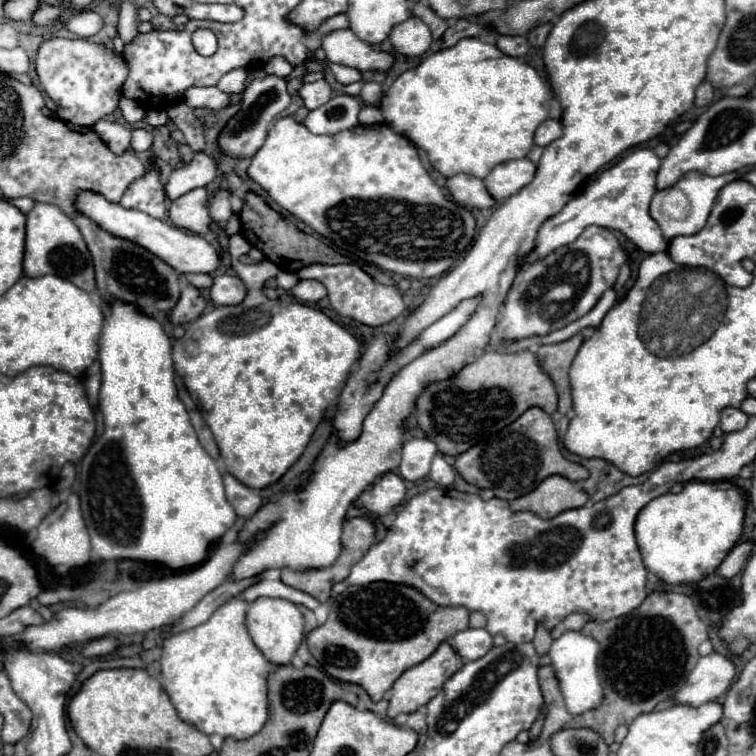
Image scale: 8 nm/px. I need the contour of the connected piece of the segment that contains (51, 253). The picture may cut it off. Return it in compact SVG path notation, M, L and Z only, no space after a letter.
M36 202L34 208L26 214L26 248L24 248L24 276L36 278L46 274L56 274L70 280L78 288L92 292L94 290L94 266L92 256L86 248L86 242L72 222L58 206Z

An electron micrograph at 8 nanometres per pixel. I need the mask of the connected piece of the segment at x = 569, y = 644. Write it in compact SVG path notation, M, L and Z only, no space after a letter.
M574 630L564 632L558 640L552 642L548 650L548 656L552 660L560 684L560 692L566 702L566 710L574 716L598 708L604 698L600 678L598 678L598 652L600 652L600 644L592 636L584 636L582 632L574 632Z

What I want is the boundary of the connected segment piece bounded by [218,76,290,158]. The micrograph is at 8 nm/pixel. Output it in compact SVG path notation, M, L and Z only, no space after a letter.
M266 76L266 78L260 78L260 80L252 80L244 88L244 94L242 94L242 100L240 100L240 110L222 128L222 132L218 136L218 146L224 150L226 156L232 156L232 158L254 156L260 150L260 146L264 144L270 122L282 110L286 110L288 104L290 104L290 94L286 92L286 80L284 78Z

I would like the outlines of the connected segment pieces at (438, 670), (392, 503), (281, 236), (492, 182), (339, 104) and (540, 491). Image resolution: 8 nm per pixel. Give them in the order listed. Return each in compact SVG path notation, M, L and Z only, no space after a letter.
M442 642L432 656L428 656L426 660L422 660L420 664L408 668L392 686L390 690L390 706L388 706L388 718L396 718L398 714L410 714L416 712L420 706L428 704L444 686L444 682L462 668L462 658L452 650L452 646L448 642Z
M386 472L372 484L372 488L364 490L356 498L354 506L366 508L378 516L386 516L392 508L402 504L404 496L406 496L404 480L396 472Z
M248 192L244 196L244 208L240 210L240 222L242 222L240 234L252 246L260 248L270 262L274 262L276 266L280 266L286 272L298 272L300 268L310 266L310 264L340 264L340 262L344 262L344 256L334 252L332 248L328 248L322 238L300 232L292 222L282 218L260 196L256 196L252 192Z
M528 158L508 160L502 162L500 166L494 166L494 170L482 182L494 200L504 200L516 194L528 182L532 182L534 174L536 174L536 164L532 164Z
M348 94L334 96L324 106L312 110L304 126L314 134L336 134L340 130L348 130L358 126L358 112L360 112L360 100Z
M564 476L546 478L536 490L526 496L520 496L510 502L514 512L534 512L540 518L554 518L564 510L580 508L588 502L588 494L580 490L574 482Z

